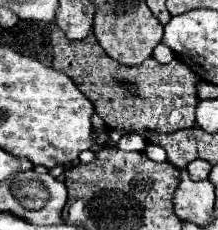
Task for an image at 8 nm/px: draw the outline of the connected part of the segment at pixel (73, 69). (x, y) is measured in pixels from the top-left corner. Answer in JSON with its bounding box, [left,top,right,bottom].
[50,25,200,139]

